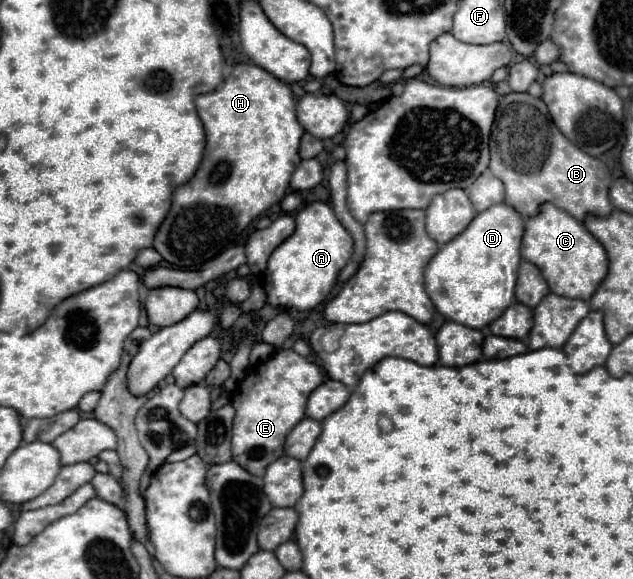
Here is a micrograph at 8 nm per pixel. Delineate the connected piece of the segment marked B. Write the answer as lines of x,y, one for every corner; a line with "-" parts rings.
510,92
500,98
490,132
492,158
488,168
502,180
506,204
522,218
534,216
542,202
552,202
580,222
586,214
608,216
612,210
608,200
608,188
612,184
608,170
600,170
600,162
568,142
550,120
544,102
528,92

